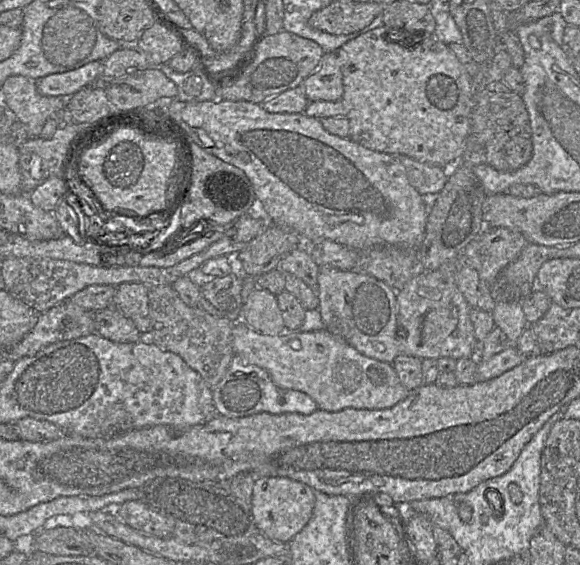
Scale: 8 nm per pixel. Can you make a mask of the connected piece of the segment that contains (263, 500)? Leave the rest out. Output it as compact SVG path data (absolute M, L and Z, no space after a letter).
M261 477L255 480L252 495L252 515L256 527L275 542L289 543L312 516L314 490L299 481L285 477Z

